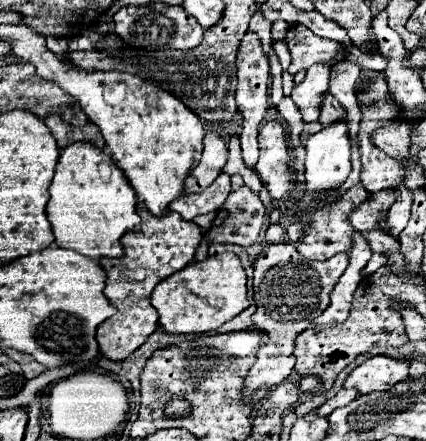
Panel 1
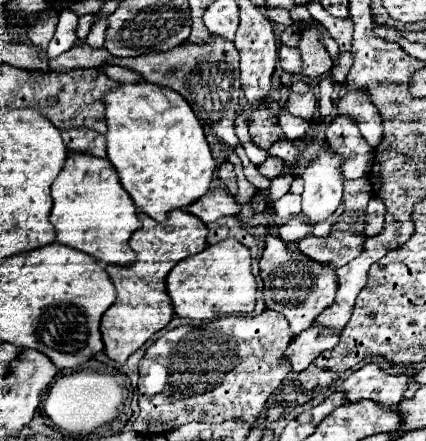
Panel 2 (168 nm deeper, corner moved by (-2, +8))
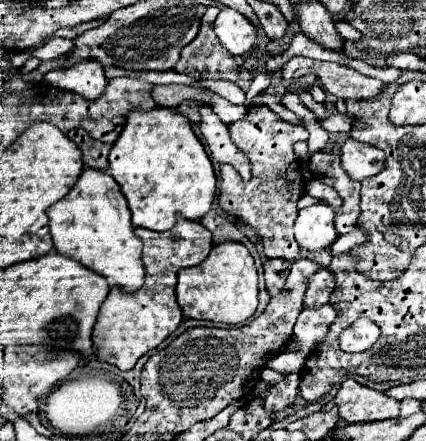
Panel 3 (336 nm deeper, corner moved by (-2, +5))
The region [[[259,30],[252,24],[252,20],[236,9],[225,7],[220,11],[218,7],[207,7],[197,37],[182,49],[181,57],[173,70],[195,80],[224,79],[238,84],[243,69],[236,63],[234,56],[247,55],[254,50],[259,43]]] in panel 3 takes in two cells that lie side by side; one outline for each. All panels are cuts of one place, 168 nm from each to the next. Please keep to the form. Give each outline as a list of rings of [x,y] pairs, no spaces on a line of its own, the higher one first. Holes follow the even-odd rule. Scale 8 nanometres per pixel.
[[[207,7],[197,37],[182,49],[173,70],[195,80],[224,79],[238,84],[243,69],[216,36],[213,25],[218,13],[218,7]]]
[[[222,9],[215,19],[213,28],[222,46],[232,56],[247,55],[259,43],[260,29],[236,9]]]

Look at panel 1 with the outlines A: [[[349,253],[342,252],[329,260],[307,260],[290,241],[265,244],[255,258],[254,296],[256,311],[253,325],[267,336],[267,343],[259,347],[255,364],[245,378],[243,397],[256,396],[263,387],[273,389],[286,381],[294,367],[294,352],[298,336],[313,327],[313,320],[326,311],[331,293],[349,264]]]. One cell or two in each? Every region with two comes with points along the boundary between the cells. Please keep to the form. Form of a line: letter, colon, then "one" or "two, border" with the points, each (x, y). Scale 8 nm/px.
A: one

